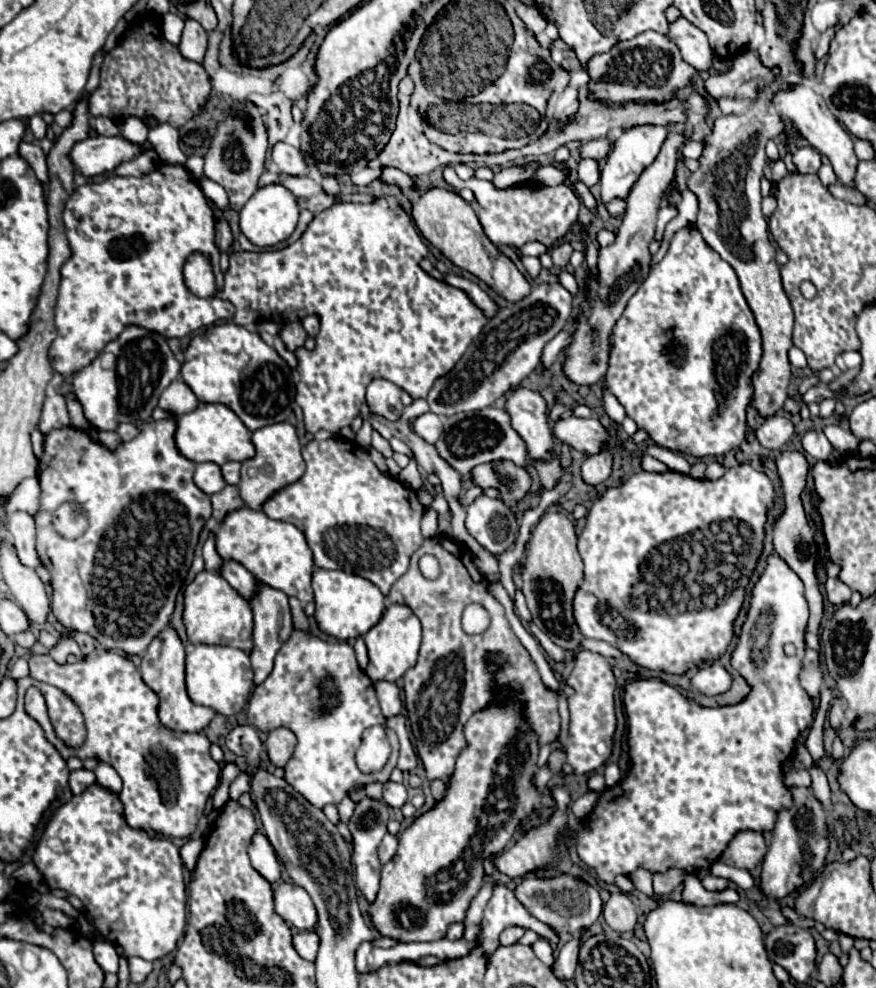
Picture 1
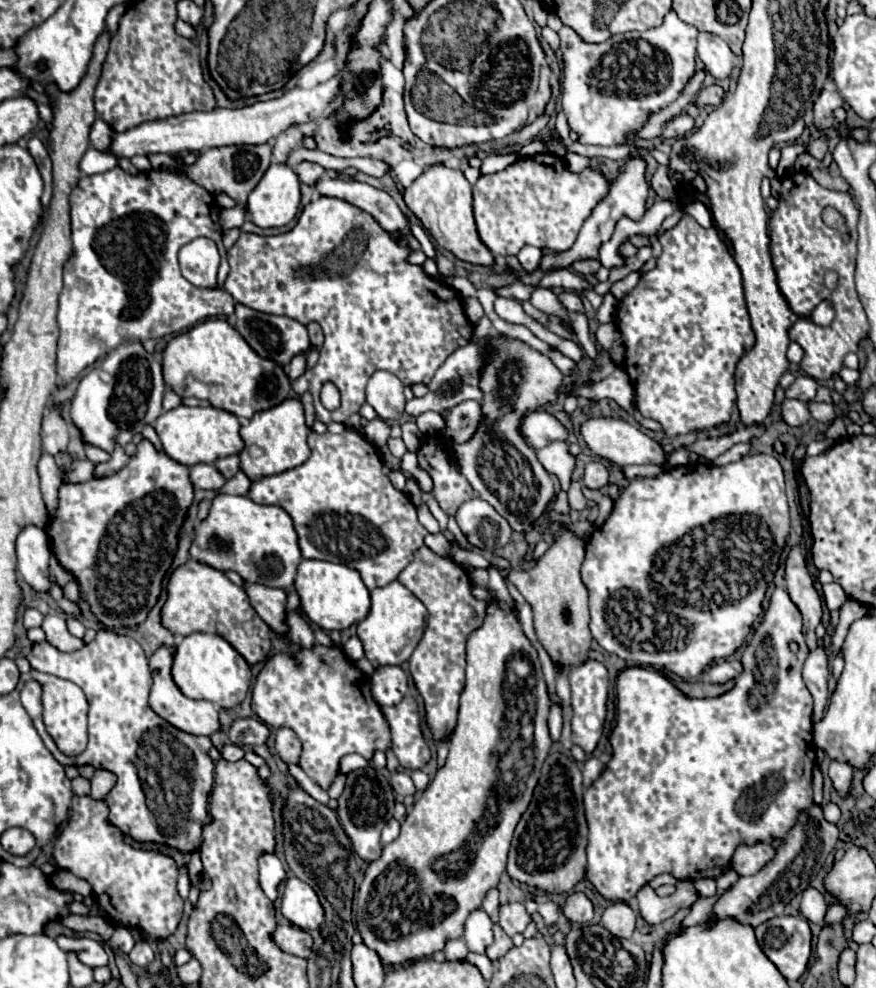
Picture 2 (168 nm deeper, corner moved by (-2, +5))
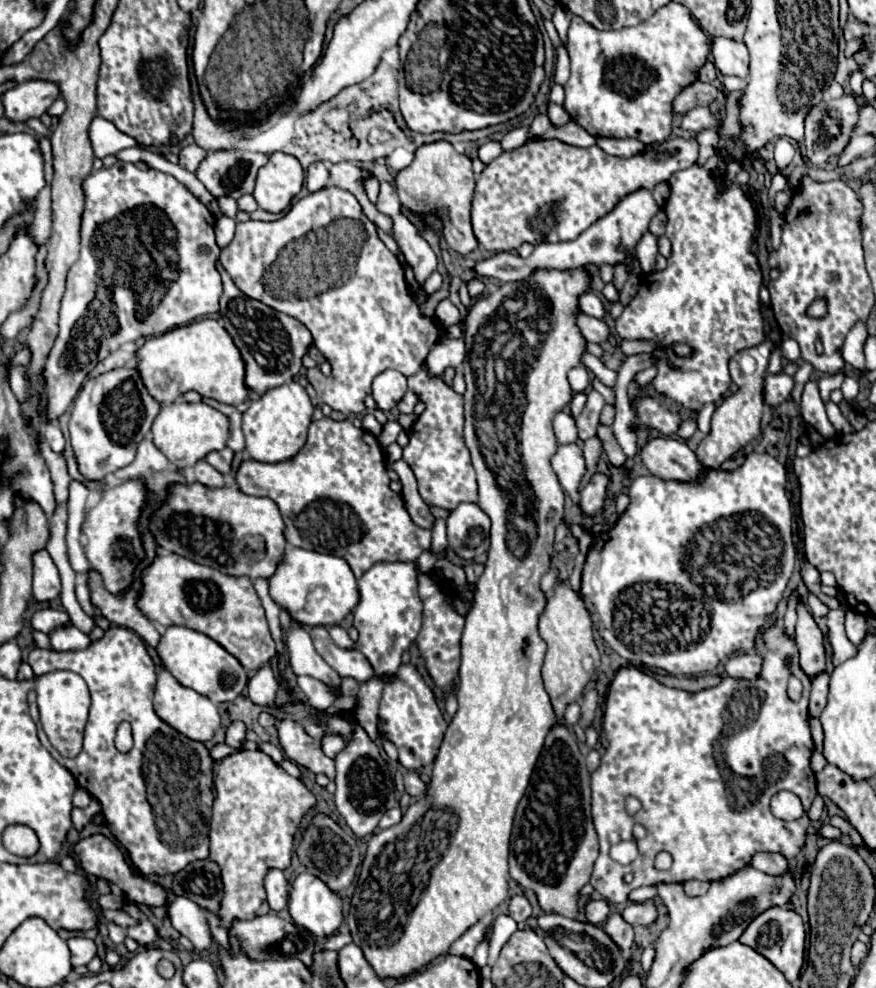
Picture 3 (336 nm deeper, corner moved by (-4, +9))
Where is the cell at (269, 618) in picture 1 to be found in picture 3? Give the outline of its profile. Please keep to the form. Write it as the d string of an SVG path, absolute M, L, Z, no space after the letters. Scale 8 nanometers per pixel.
M313 626L311 628L311 640L317 650L317 654L341 676L341 678L353 678L359 684L371 680L373 668L369 660L359 650L341 650L333 644L329 632L325 626Z

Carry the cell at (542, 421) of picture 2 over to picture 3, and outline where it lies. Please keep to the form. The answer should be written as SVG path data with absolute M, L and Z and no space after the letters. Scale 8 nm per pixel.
M557 412L553 418L553 430L555 430L555 438L559 444L571 444L577 440L577 428L575 428L575 420L571 414L567 412Z

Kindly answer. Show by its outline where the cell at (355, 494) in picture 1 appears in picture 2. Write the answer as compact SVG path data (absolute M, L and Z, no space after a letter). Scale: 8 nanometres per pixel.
M351 428L341 434L317 434L311 430L309 448L311 456L307 462L277 476L253 480L247 496L257 504L277 504L291 516L303 558L317 558L355 568L369 590L387 586L413 560L413 554L423 546L423 538L427 536L427 530L417 520L417 508L407 494L393 488L389 478L383 474L379 454L373 444L363 438L363 434Z

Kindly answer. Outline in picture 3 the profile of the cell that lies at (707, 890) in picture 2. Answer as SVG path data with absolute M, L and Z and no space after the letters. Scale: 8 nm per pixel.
M687 880L685 884L683 884L683 888L685 888L685 892L689 894L689 896L703 896L707 890L709 890L709 882L703 882L703 880Z

